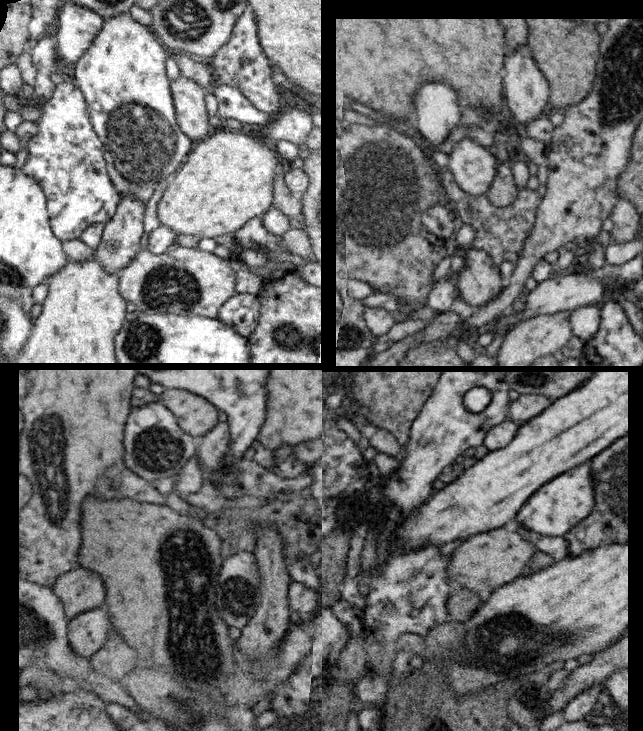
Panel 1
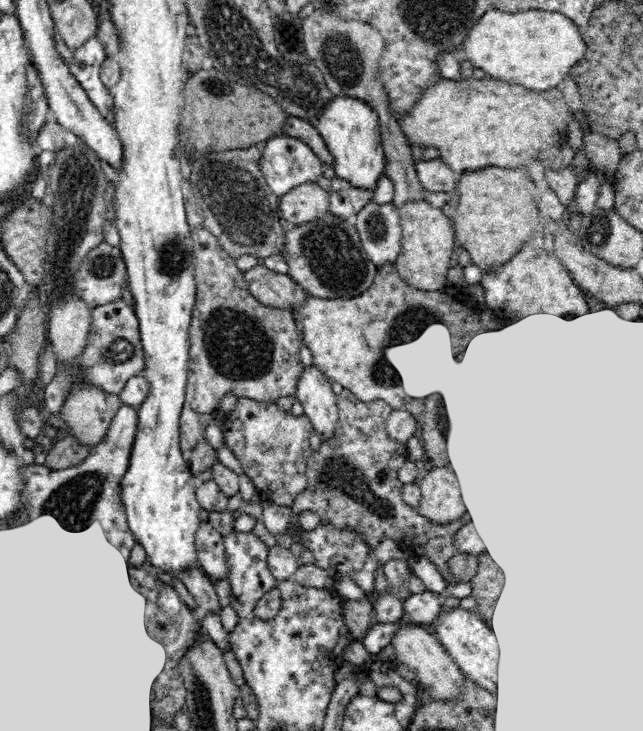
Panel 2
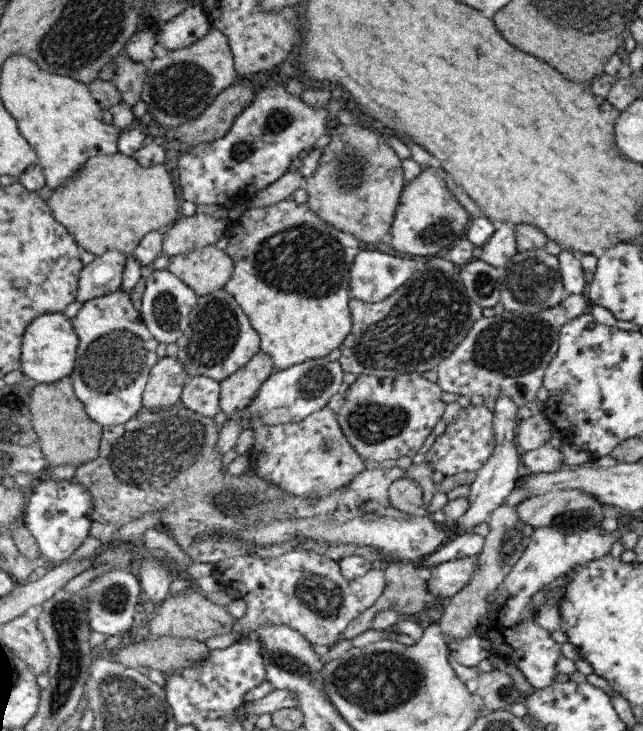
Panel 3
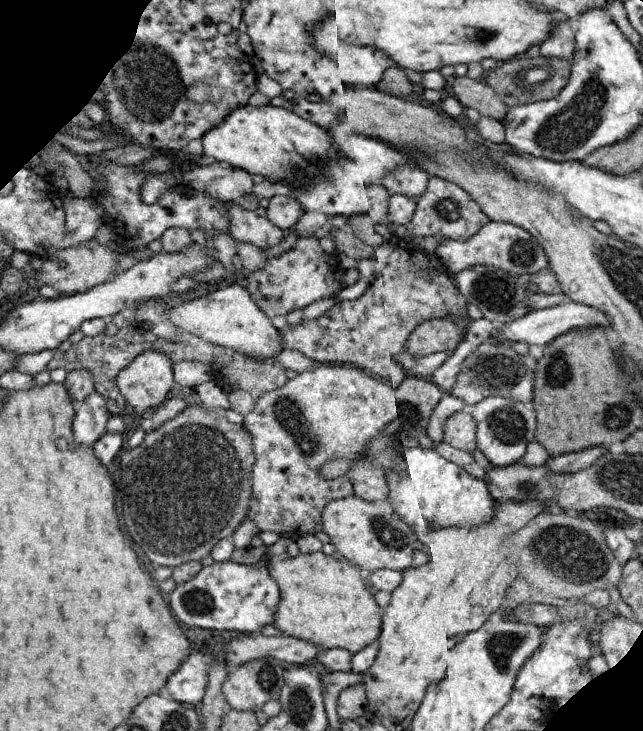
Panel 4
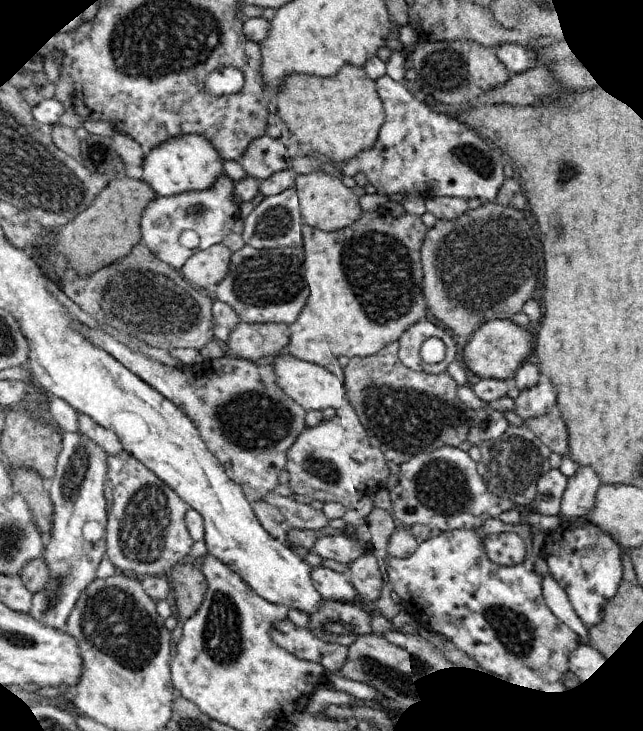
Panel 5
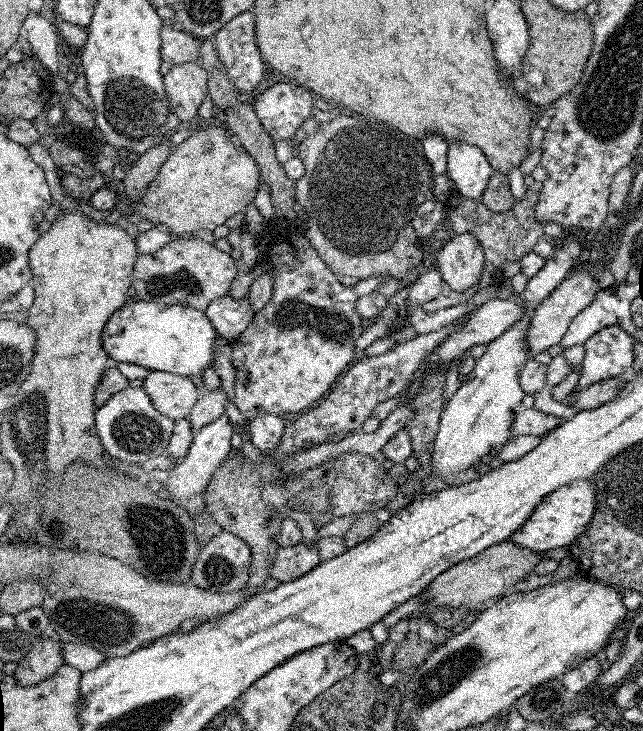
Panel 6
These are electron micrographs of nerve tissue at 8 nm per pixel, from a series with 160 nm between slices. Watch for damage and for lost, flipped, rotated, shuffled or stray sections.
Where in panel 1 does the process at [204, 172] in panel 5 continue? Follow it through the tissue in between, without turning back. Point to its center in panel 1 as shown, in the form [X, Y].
[202, 355]

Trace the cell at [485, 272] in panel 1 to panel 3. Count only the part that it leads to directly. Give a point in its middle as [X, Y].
[429, 218]

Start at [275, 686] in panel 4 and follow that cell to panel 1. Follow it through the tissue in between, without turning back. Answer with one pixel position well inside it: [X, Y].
[191, 100]

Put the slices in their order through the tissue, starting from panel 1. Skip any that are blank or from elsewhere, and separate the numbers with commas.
1, 6, 4, 2, 5, 3

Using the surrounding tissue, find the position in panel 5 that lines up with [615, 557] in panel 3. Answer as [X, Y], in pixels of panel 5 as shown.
[359, 726]

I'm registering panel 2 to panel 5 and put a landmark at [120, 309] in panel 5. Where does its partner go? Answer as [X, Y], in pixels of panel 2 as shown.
[210, 181]

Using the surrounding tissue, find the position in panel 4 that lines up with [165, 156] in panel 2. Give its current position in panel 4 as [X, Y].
[581, 352]

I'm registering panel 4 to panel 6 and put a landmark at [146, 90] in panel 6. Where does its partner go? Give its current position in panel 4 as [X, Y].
[288, 704]

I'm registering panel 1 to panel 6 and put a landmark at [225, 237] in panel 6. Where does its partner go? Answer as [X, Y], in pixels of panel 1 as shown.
[224, 248]

